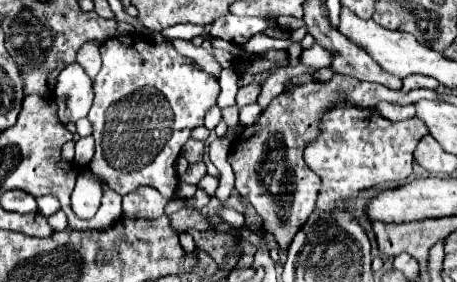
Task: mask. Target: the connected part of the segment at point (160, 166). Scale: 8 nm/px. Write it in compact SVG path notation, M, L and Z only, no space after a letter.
M137 33L111 37L101 45L103 67L93 81L95 99L87 119L93 125L95 137L95 157L89 169L105 179L105 183L119 195L131 193L139 185L151 185L165 197L175 195L179 175L175 171L175 161L181 155L185 141L191 137L191 129L203 125L205 113L213 107L219 95L219 83L213 75L207 75L193 59L181 57L169 39L161 45L151 43Z

